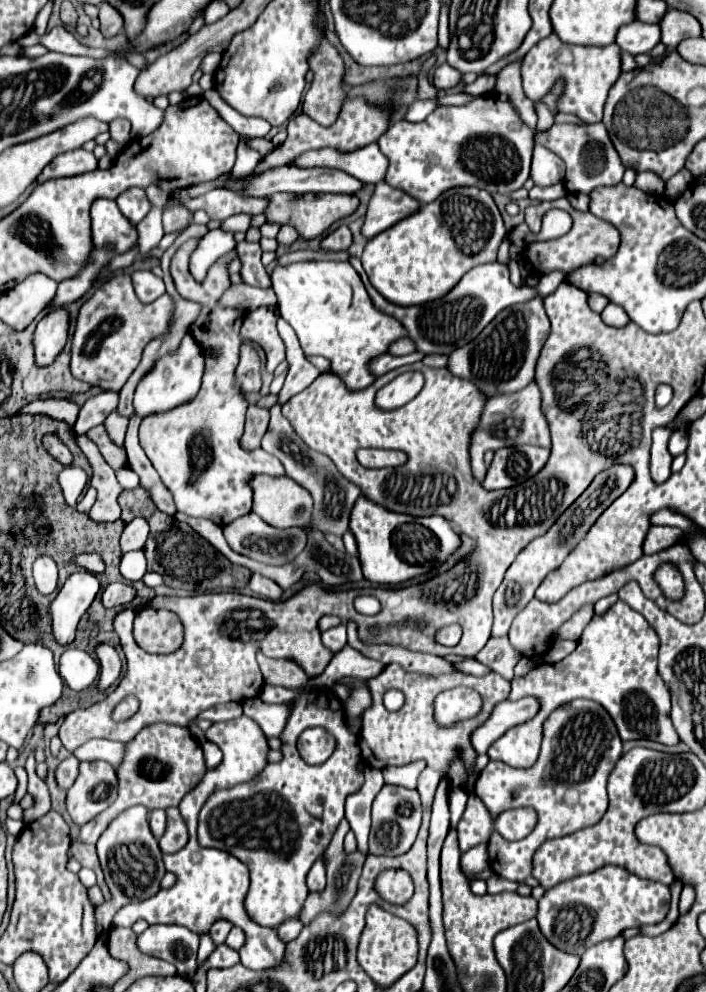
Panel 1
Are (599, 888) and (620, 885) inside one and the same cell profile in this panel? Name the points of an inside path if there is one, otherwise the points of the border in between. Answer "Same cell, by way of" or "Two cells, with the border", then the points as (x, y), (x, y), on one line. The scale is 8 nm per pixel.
Same cell, by way of (611, 893)

